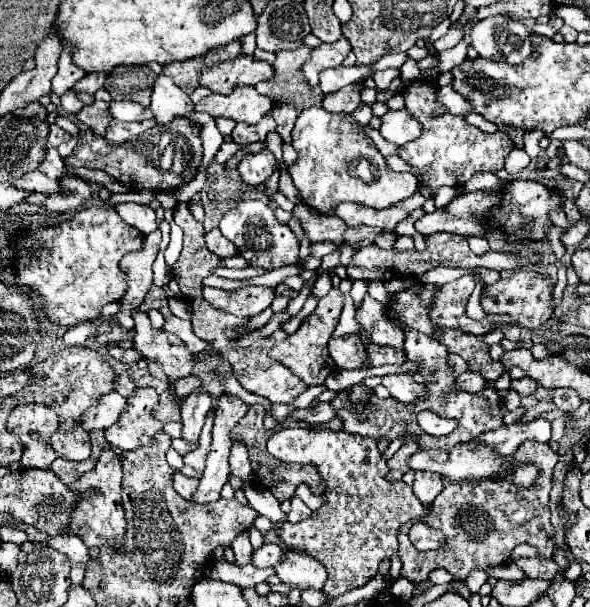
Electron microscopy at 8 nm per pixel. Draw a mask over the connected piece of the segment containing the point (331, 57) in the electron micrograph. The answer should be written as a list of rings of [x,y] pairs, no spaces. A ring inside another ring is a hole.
[[[341,38],[333,44],[317,46],[311,54],[311,60],[305,66],[301,66],[301,74],[303,74],[305,82],[311,88],[319,86],[319,72],[325,70],[325,68],[339,66],[345,60],[345,56],[349,54],[349,50],[351,50],[351,44],[349,44],[347,38]]]

